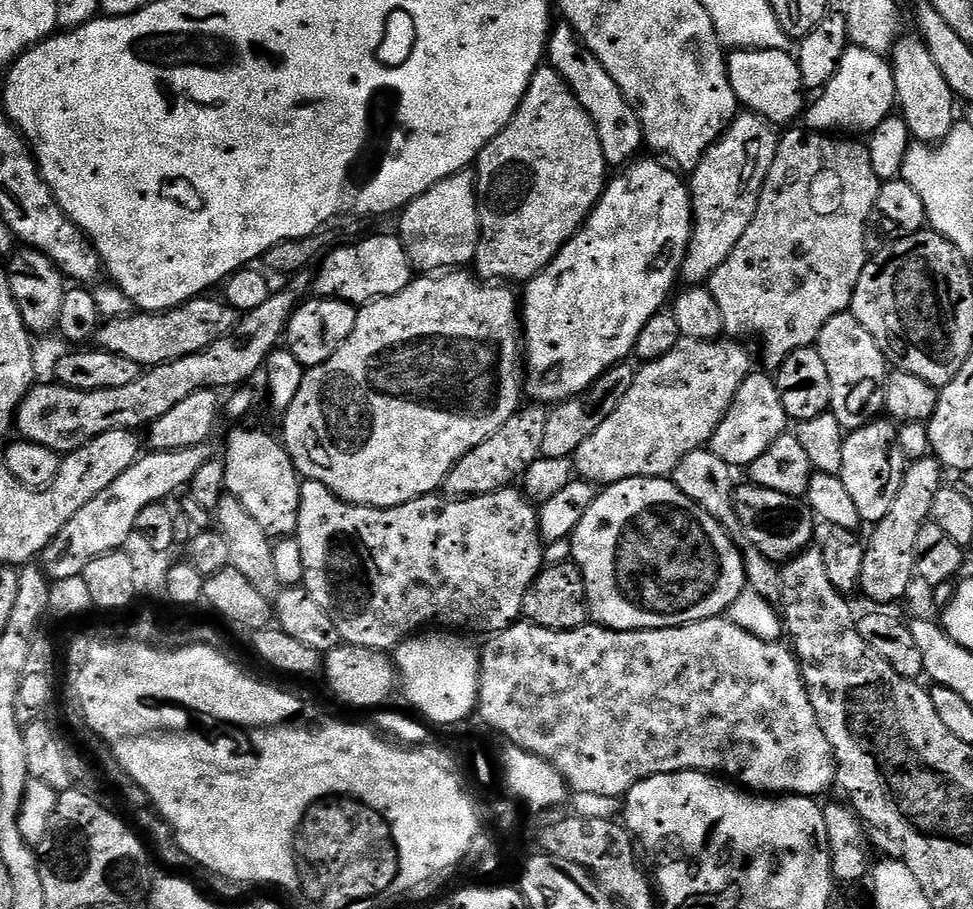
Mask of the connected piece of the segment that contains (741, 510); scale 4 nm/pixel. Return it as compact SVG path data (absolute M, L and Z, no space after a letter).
M751 482L739 485L734 494L734 510L744 531L744 540L754 545L765 558L773 562L791 560L813 543L818 521L807 503L795 496L778 494L778 490L759 488Z

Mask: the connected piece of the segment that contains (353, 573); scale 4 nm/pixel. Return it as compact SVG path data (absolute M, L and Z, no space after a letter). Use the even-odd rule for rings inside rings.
M304 480L300 485L300 513L294 539L302 546L302 566L304 567L303 587L326 610L330 622L338 630L341 641L354 648L373 648L375 652L387 653L395 650L405 638L419 633L421 630L464 630L495 634L506 630L517 623L522 616L522 598L526 598L526 590L536 580L536 575L545 567L544 546L540 538L540 518L538 508L533 501L524 495L519 487L509 486L491 492L485 496L465 496L463 498L445 498L440 494L419 496L405 504L393 508L363 508L360 504L348 504L340 500L330 489L322 486L322 482Z

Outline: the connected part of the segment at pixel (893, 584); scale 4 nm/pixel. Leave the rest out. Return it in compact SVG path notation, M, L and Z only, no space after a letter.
M931 454L923 456L920 460L911 461L905 467L902 486L898 490L898 498L894 498L894 503L890 505L890 514L886 514L886 518L882 518L875 524L871 529L872 537L867 537L866 540L859 591L861 593L865 592L876 603L873 605L892 606L888 604L902 599L907 594L908 587L914 584L916 574L914 570L914 562L916 561L914 558L914 542L918 542L918 530L922 530L922 526L929 523L932 515L932 499L945 483L944 476L946 477L945 469L941 468L940 463Z

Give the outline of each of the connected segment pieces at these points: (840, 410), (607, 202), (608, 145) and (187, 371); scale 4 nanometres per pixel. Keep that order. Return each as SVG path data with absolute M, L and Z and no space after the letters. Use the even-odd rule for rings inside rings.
M851 311L838 314L822 326L822 334L818 334L814 345L818 354L822 354L822 362L826 362L826 371L830 373L830 390L832 391L831 412L834 418L846 430L866 426L871 420L877 419L884 412L884 387L888 381L890 365L888 359L882 354L878 342L866 331L866 326L852 316Z
M637 159L635 163L621 171L624 172L621 176L613 175L609 179L604 192L600 195L600 201L596 203L596 208L588 216L588 221L564 243L562 250L558 250L552 263L547 264L534 279L523 285L522 340L526 345L524 390L529 401L545 406L555 406L564 400L573 400L575 396L583 396L586 389L597 378L606 374L606 370L610 370L616 364L625 363L635 353L638 334L642 334L642 326L646 326L646 322L650 322L650 318L654 318L654 314L669 303L668 291L671 290L672 283L680 276L680 267L684 265L684 255L692 237L692 197L689 185L685 181L684 184L680 181L682 176L679 171L673 170L667 163L661 162L659 159L656 159L657 161L644 159Z
M567 22L557 23L551 29L546 60L550 67L568 83L570 90L578 98L582 110L590 114L590 122L594 122L598 130L598 142L602 142L602 154L608 165L631 165L641 155L640 148L645 147L642 122L638 114L634 114L634 106L630 106L622 90L618 90L618 82L614 82L614 78L606 74L606 66L602 66L602 62L594 58L594 54Z
M308 270L297 272L291 277L290 284L292 288L273 291L272 297L262 302L258 310L243 313L234 330L226 334L226 338L218 338L218 342L206 351L141 371L140 377L126 386L117 386L114 390L74 390L55 382L37 383L16 408L15 431L23 439L38 442L38 446L67 454L114 430L136 432L147 429L149 424L162 418L162 414L170 414L178 402L190 398L195 392L220 388L233 390L247 385L248 379L265 367L272 352L281 347L297 304L313 287L313 273Z

